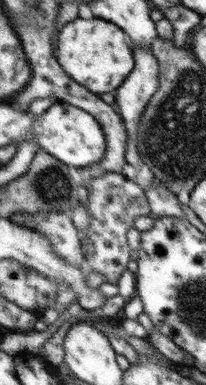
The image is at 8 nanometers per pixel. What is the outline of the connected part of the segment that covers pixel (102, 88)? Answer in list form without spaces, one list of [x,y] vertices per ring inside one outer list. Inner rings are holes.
[[[78,17],[75,21],[63,26],[58,32],[57,60],[63,70],[81,86],[96,95],[113,92],[134,68],[134,55],[129,38],[121,28],[101,18],[92,20]]]

